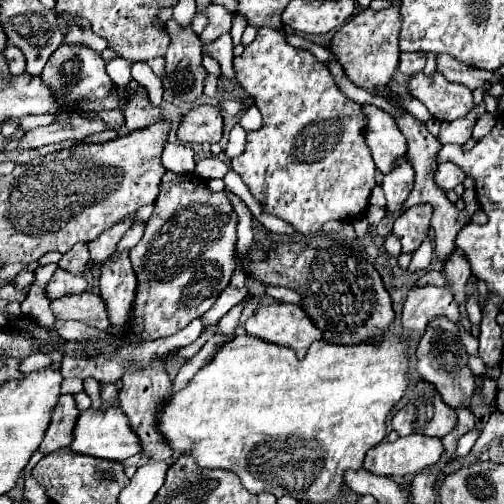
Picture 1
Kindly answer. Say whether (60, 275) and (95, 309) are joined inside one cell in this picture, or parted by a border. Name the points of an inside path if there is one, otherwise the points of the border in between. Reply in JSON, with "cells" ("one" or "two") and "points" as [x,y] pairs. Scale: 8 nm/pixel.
{"cells":"two","points":[[50,300],[55,300],[56,298],[64,297],[68,294],[79,294],[84,293],[86,291]]}

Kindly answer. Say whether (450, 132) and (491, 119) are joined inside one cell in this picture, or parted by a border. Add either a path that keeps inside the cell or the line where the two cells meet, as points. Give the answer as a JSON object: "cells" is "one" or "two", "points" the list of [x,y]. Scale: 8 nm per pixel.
{"cells":"two","points":[[472,137],[472,130],[474,128],[474,125],[476,124],[478,119],[482,117],[486,112]]}

